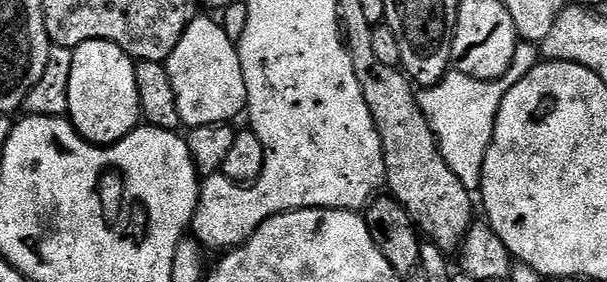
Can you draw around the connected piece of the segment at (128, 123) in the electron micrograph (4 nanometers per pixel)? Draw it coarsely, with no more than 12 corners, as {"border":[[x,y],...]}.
{"border":[[108,40],[77,46],[69,123],[114,146],[141,124],[136,61]]}

